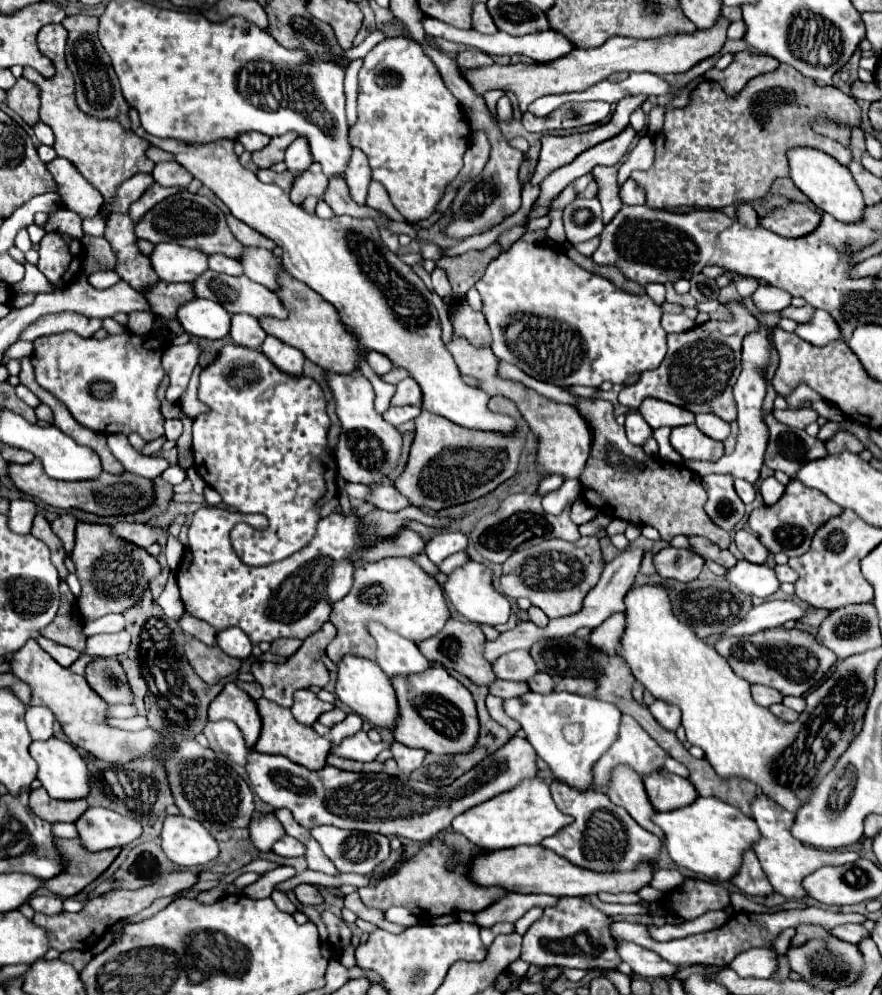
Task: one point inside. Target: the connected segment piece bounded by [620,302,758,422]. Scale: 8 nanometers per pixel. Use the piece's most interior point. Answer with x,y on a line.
699,370

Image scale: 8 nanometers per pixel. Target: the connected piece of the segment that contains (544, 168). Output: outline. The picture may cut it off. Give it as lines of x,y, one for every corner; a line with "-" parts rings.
626,96
624,100
618,102
618,106
616,106
616,110
614,110
614,114
612,114
612,118
610,118
610,122
600,124
598,128
594,128
594,130
590,130
590,132
570,134
570,136
552,136
552,134
542,136
542,152
540,152
540,160
538,160
536,172
534,172
534,176
532,176
532,184
540,184
548,174
552,174
554,170
558,170
558,168
570,164
570,162
572,162
578,154
582,154
584,150
588,150
588,148
592,148
592,146
596,146
596,144
600,144
600,142
604,142
604,140
616,136
618,132
622,132
622,130
628,126
628,118
630,118
630,114
634,112
634,108
638,108
644,100
646,100
646,96

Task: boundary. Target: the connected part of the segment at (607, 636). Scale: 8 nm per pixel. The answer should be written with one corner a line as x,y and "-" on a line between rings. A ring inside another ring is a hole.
614,612
608,620
604,620
598,628
590,632
590,644
594,650
600,650
606,656
614,656
620,644
620,638
626,628
624,612

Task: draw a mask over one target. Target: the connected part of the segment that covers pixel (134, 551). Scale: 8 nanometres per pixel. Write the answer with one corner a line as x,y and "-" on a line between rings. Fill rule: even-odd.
76,524
76,544
70,552
76,566
76,576
80,580
82,592
76,598
78,610
86,622
98,620
110,612
126,612
138,604
150,586
150,580
160,574
160,562
136,544
128,544
112,534
112,526
104,524

